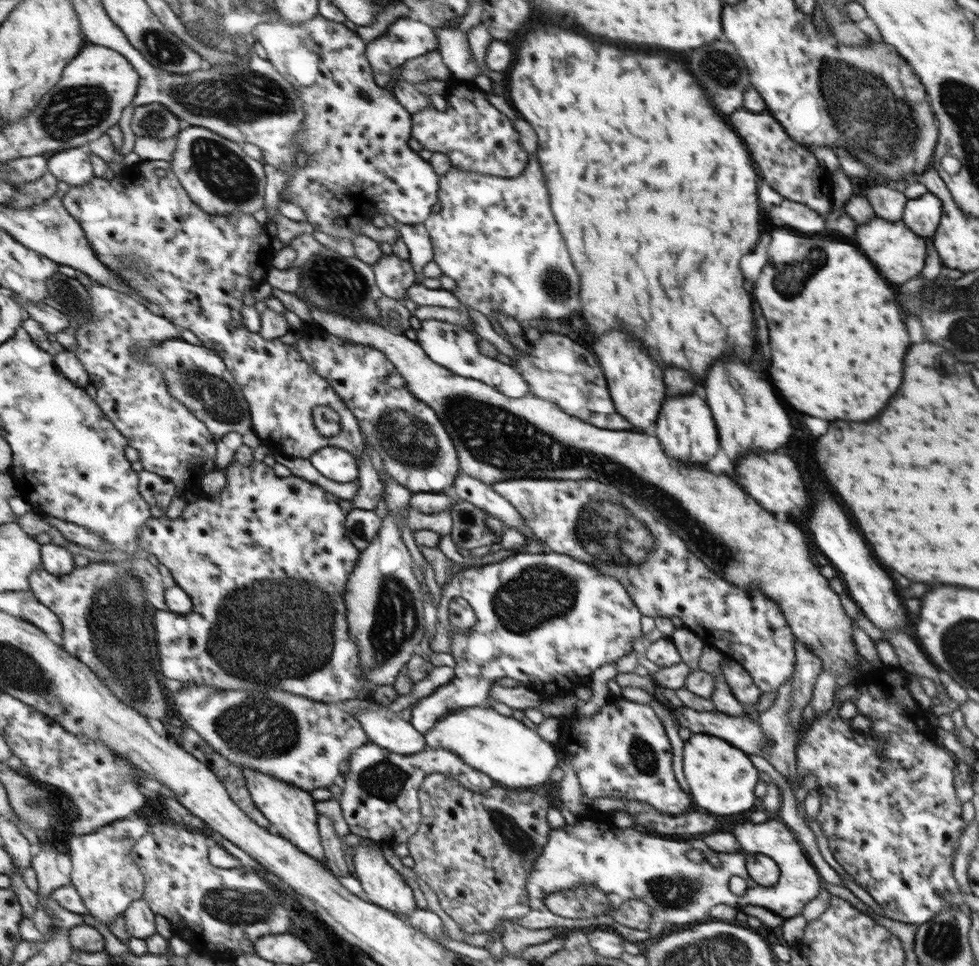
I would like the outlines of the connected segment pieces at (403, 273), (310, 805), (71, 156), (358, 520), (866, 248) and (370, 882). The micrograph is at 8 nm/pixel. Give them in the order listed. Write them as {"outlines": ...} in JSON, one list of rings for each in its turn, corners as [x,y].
{"outlines":[[[[383,254],[383,259],[372,267],[378,285],[387,297],[404,300],[408,297],[409,288],[417,283],[415,269],[409,261]]],[[[244,768],[252,800],[266,814],[268,819],[278,828],[277,834],[290,840],[298,846],[298,850],[309,854],[311,858],[319,860],[323,866],[329,868],[327,855],[320,833],[320,815],[315,808],[315,800],[308,790],[301,790],[293,784],[277,780],[269,773],[259,772],[257,769]]],[[[75,147],[48,156],[48,170],[71,186],[86,186],[95,179],[96,172],[87,148]]],[[[352,509],[348,512],[348,537],[361,551],[372,544],[373,539],[380,534],[384,520],[374,511]]],[[[859,224],[855,228],[855,242],[857,248],[861,248],[865,252],[865,256],[869,256],[869,260],[873,260],[873,264],[877,264],[877,272],[881,272],[881,276],[885,276],[889,282],[895,284],[903,284],[910,278],[920,274],[925,262],[925,244],[923,238],[919,238],[915,233],[905,230],[905,232],[877,232],[877,228],[867,228],[865,224]]],[[[360,843],[354,848],[354,867],[355,874],[357,875],[358,880],[361,882],[363,888],[363,896],[373,904],[380,906],[381,908],[386,908],[391,912],[395,912],[400,915],[402,918],[407,918],[415,912],[417,907],[417,900],[413,896],[413,887],[408,883],[408,881],[401,875],[387,860],[385,860],[385,854],[381,850],[380,844],[379,847],[367,846],[366,843]]]]}

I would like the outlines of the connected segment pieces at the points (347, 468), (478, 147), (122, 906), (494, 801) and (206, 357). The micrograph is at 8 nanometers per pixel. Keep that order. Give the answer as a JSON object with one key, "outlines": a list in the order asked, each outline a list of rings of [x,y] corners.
{"outlines":[[[[327,446],[310,459],[321,474],[337,482],[357,482],[360,478],[360,464],[356,456],[343,448]]],[[[457,80],[448,88],[444,111],[429,105],[412,115],[412,137],[427,150],[449,155],[452,166],[493,176],[519,176],[529,164],[529,154],[521,146],[521,134],[511,119],[499,112],[472,81]]],[[[135,818],[121,820],[111,826],[101,828],[99,832],[72,837],[69,853],[72,862],[72,884],[79,891],[85,906],[97,921],[106,927],[124,916],[132,902],[143,899],[146,880],[139,865],[135,864],[131,852],[136,844],[152,830],[151,820]]],[[[434,772],[424,781],[420,803],[424,819],[420,830],[407,842],[409,856],[415,863],[414,874],[437,894],[446,914],[467,933],[495,933],[502,928],[504,918],[515,920],[527,916],[532,910],[528,878],[543,855],[553,829],[548,821],[548,812],[552,810],[549,798],[501,786],[477,793],[445,774]]],[[[185,338],[171,339],[153,345],[148,360],[163,373],[172,395],[196,413],[214,435],[223,437],[229,432],[238,432],[244,436],[253,430],[249,401],[217,351],[204,344],[190,344]]]]}

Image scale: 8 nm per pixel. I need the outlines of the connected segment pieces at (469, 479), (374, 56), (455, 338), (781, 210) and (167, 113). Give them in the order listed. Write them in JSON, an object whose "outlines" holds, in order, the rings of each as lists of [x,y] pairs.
{"outlines":[[[[462,471],[456,478],[453,492],[459,499],[475,504],[477,508],[489,512],[499,522],[517,531],[525,528],[525,520],[520,510],[517,510],[509,500],[503,498],[490,484],[479,480]]],[[[415,15],[397,18],[387,29],[380,37],[370,41],[366,49],[370,63],[374,68],[374,74],[380,73],[391,76],[391,72],[395,68],[400,68],[409,59],[419,58],[424,54],[439,51],[437,29],[421,22]]],[[[423,320],[421,328],[417,331],[417,340],[431,357],[431,360],[445,368],[449,368],[453,373],[469,379],[481,380],[493,388],[500,389],[501,392],[513,398],[523,398],[530,393],[528,382],[515,370],[514,366],[499,362],[494,358],[488,358],[479,352],[477,343],[479,336],[466,329],[463,325],[456,325],[449,321]]],[[[782,198],[779,204],[772,206],[768,212],[771,222],[779,228],[787,226],[799,232],[819,232],[825,228],[823,216],[817,216],[814,210],[795,201]]],[[[153,103],[132,111],[131,130],[137,137],[176,138],[184,129],[184,122],[164,104]]]]}

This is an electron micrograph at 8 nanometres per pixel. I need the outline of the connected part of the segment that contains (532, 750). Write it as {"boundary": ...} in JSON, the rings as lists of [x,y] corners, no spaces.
{"boundary":[[[489,706],[457,710],[439,720],[437,726],[423,736],[427,747],[449,750],[493,781],[511,788],[533,787],[549,782],[549,776],[557,764],[553,744],[545,741],[538,732],[527,728],[521,720],[503,716]]]}

